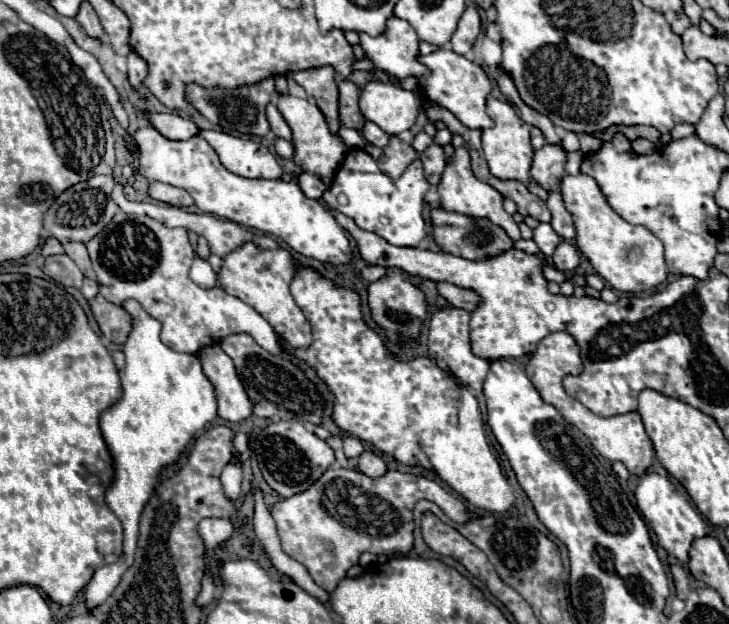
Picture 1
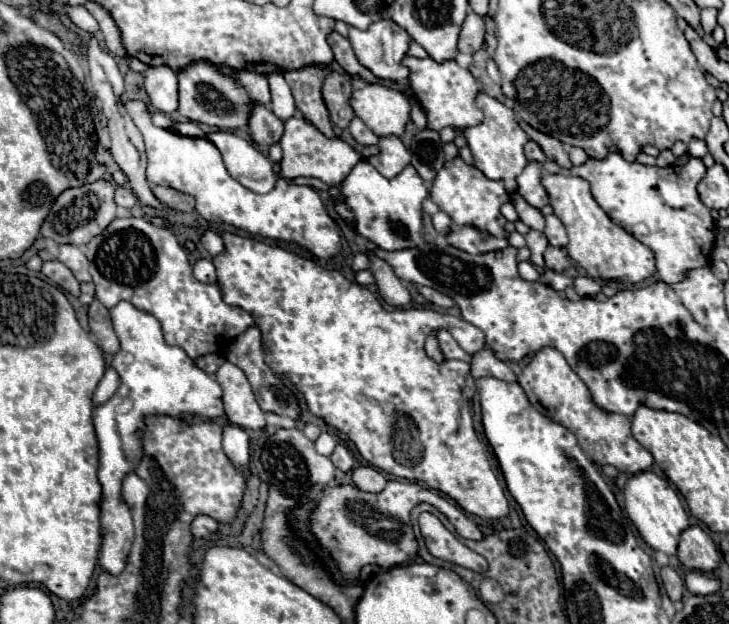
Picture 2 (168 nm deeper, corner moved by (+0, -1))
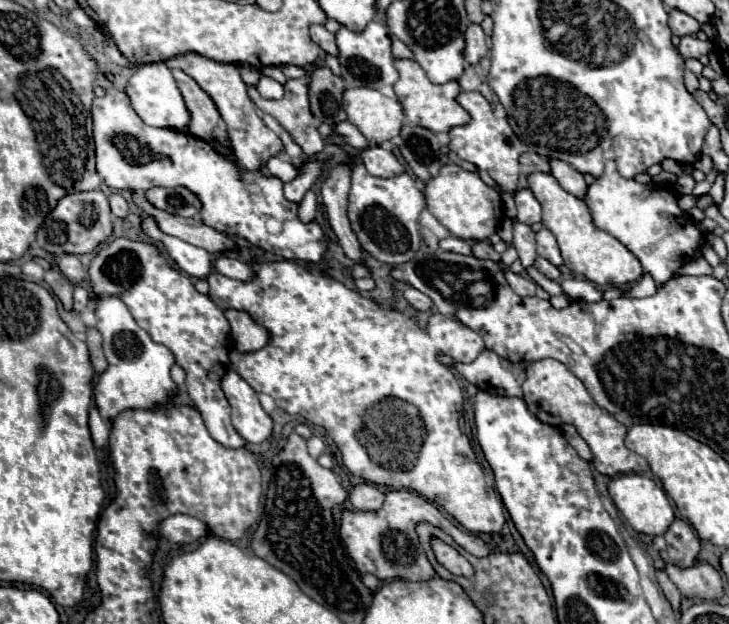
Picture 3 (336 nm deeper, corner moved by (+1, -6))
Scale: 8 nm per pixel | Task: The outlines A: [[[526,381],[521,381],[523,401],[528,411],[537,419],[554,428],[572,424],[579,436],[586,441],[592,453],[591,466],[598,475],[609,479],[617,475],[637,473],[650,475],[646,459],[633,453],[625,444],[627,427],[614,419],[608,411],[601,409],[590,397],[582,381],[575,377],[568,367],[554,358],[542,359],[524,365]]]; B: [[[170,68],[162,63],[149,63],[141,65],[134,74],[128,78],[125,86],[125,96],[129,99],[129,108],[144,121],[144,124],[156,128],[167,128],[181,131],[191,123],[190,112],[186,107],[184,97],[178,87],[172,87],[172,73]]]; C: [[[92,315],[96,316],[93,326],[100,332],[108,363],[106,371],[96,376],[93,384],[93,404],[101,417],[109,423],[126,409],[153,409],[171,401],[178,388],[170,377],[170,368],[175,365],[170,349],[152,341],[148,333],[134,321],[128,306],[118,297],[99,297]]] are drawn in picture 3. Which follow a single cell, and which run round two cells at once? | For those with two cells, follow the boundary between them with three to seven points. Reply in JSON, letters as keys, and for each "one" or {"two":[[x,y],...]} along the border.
{"A":"one","B":"one","C":"one"}

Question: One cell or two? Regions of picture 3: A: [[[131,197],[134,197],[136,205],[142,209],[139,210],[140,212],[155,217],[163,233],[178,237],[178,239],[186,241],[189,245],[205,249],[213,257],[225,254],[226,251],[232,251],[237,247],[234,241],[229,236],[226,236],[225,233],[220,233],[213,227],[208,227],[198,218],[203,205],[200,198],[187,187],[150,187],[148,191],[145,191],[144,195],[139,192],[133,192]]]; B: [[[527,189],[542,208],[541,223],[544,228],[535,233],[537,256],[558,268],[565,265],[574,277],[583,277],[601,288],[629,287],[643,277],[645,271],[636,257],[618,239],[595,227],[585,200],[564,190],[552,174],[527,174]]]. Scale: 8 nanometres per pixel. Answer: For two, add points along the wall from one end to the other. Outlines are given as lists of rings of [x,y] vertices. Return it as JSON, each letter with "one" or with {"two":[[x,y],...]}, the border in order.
{"A":{"two":[[144,195],[144,198],[160,211],[184,217],[197,217]]},"B":{"two":[[544,228],[555,238],[563,264]]}}

